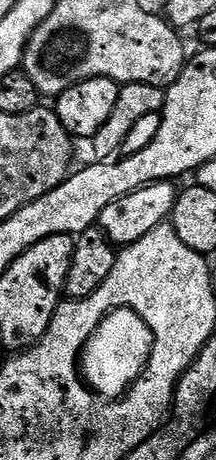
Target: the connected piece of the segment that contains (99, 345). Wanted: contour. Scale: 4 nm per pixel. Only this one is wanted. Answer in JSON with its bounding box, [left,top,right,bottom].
[81,308,154,399]

